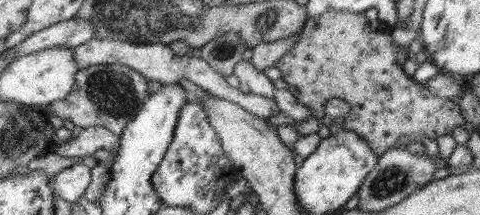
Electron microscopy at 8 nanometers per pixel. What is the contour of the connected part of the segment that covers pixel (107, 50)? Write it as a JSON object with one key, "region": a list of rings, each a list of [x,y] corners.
{"region":[[[91,38],[91,41],[86,41],[77,47],[73,47],[72,50],[74,51],[74,58],[78,69],[101,64],[128,65],[131,69],[143,75],[143,78],[148,81],[159,82],[162,85],[175,84],[179,83],[182,79],[187,79],[205,92],[220,97],[221,99],[226,99],[231,103],[236,103],[249,113],[257,117],[262,117],[263,119],[268,119],[275,111],[280,111],[272,99],[251,92],[247,95],[247,93],[242,93],[239,89],[231,87],[227,83],[226,77],[220,75],[217,70],[214,70],[198,53],[191,56],[178,56],[169,49],[168,45],[161,42],[145,45],[133,44],[126,41]]]}

